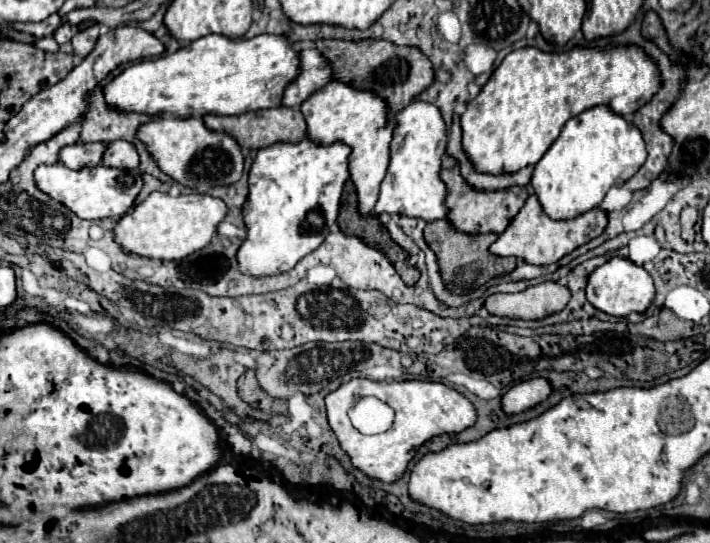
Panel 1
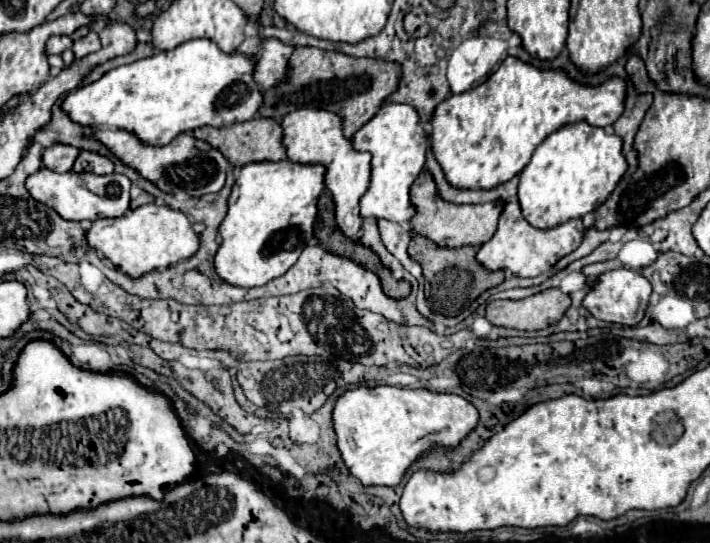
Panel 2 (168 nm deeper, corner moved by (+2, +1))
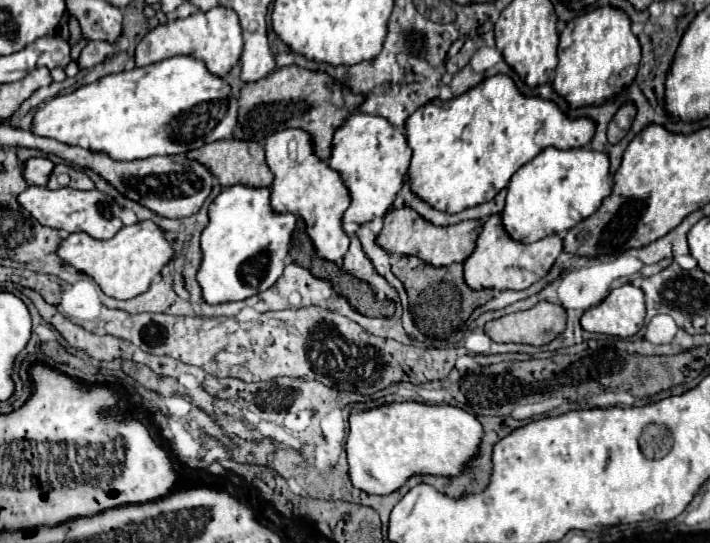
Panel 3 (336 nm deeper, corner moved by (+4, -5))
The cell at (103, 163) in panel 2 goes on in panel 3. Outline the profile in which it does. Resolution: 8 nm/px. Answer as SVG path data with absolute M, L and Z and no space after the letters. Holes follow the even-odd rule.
M66 167L66 173L72 177L70 187L74 189L94 189L94 181L82 171L82 169L74 169L74 167Z

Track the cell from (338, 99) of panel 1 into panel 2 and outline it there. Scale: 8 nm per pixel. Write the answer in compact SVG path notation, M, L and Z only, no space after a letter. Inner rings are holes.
M298 109L282 119L282 145L286 147L288 161L302 165L324 165L324 189L332 195L334 219L338 229L350 241L358 239L360 231L360 197L368 189L370 177L370 159L368 153L356 153L352 141L344 141L340 133L340 117L334 113L324 113L322 109Z

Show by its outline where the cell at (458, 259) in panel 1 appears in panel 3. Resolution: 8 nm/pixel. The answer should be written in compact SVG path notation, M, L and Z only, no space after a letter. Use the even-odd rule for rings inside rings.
M402 255L392 265L394 275L404 283L410 295L410 309L416 317L414 321L418 329L428 337L434 337L434 339L452 337L478 305L484 305L494 297L492 289L482 289L482 291L470 289L464 281L462 267L464 267L462 263L454 263L450 267L440 267L440 269L430 267L428 263L422 263L422 259L418 259L416 255ZM438 279L442 279L442 283L438 283Z

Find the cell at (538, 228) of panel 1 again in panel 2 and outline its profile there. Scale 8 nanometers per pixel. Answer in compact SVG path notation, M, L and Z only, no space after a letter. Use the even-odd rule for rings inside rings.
M512 197L504 203L498 229L494 237L480 247L480 251L476 253L476 261L488 271L512 271L512 275L516 277L536 277L536 275L546 273L564 255L578 249L582 237L584 237L582 219L572 219L552 229L536 229L528 225L528 221L524 221L520 213L518 199Z

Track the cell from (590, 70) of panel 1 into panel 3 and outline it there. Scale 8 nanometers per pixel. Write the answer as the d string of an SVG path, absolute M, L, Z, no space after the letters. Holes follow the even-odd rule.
M494 75L484 79L480 85L468 89L460 97L454 97L450 101L434 99L408 117L406 137L408 145L414 151L410 163L410 185L412 191L424 201L428 201L434 209L458 213L462 209L486 203L496 197L496 193L510 183L512 175L524 163L532 161L542 149L586 147L590 145L594 133L596 123L590 117L572 119L554 101L522 95L510 75Z

